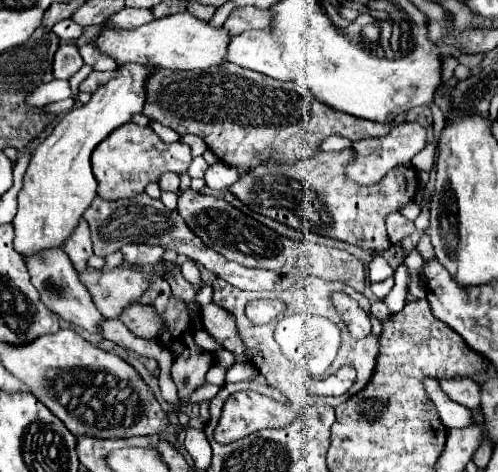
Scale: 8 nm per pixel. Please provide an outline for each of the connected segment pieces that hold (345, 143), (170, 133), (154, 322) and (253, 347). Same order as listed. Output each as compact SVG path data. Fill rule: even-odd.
M328 137L328 139L324 139L322 143L320 143L320 151L342 151L342 149L346 149L346 147L350 147L352 145L352 141L350 139L346 139L346 137Z
M150 121L150 127L152 127L164 141L178 141L178 139L180 139L180 135L178 135L174 129L168 129L168 127L160 125L158 121Z
M132 305L132 307L124 309L124 313L120 313L118 319L136 337L142 337L142 339L156 339L162 331L162 323L160 323L160 317L156 315L156 311L150 307L144 307L144 305Z
M300 277L298 279L298 287L292 289L292 291L280 291L280 293L270 291L270 293L264 293L264 299L282 299L286 305L290 305L290 310L287 306L284 313L278 315L268 325L252 325L250 319L244 315L246 303L250 299L258 299L260 293L240 291L234 285L228 285L222 279L216 279L216 283L214 283L212 289L214 289L214 303L220 305L220 307L224 307L226 311L230 311L236 317L238 331L240 331L242 339L248 343L248 359L256 365L256 369L266 377L266 381L272 387L280 389L290 399L294 399L294 391L298 391L298 387L304 385L306 379L327 377L330 373L338 371L340 367L344 367L344 365L352 365L358 371L358 381L354 383L354 387L346 395L324 399L332 407L340 405L342 401L348 401L348 397L360 393L360 389L364 389L364 385L368 385L368 381L372 379L372 373L376 369L376 357L380 353L378 339L380 339L380 333L382 333L382 323L376 317L372 317L372 313L370 313L370 301L364 295L354 293L348 285L344 285L344 283L332 283L332 281L322 281L318 277ZM332 291L346 293L348 297L356 299L362 309L368 311L368 317L372 321L372 333L368 337L364 337L364 339L350 337L344 321L338 317L338 313L332 307L332 301L330 301ZM322 315L328 317L328 319L332 319L342 329L342 345L324 345L324 327L316 327L316 317L322 317Z

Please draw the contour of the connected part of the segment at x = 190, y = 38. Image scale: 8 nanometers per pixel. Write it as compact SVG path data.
M176 13L154 19L152 23L132 31L102 31L100 37L96 37L96 43L100 51L114 57L118 65L134 61L158 65L164 69L210 69L228 61L228 39L232 39L232 35L224 27L212 27L210 23L192 17L190 13Z

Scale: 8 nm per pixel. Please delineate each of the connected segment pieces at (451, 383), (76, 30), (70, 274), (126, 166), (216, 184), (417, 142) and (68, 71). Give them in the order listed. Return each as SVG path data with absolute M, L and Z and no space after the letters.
M450 377L440 381L440 387L452 401L460 401L468 409L480 407L480 387L474 379L468 377Z
M64 19L56 25L56 35L64 41L76 41L82 37L82 33L84 33L84 29L80 25L76 25L72 19Z
M56 247L56 249L48 249L48 253L40 253L40 257L24 257L26 265L28 265L28 273L32 277L32 285L38 289L40 293L40 301L54 311L58 317L84 327L86 331L98 333L98 323L104 319L100 315L100 311L92 305L92 297L86 291L86 287L80 283L78 273L74 269L74 265L70 263L68 255Z
M136 123L118 127L92 153L92 169L98 181L98 195L102 199L134 197L142 193L148 183L158 181L166 171L174 171L178 175L186 173L190 163L192 155L188 145L164 143L150 127L140 127Z
M219 161L211 165L204 175L205 183L213 189L224 189L240 178L234 167Z
M400 123L396 125L388 135L374 137L374 139L362 139L352 145L354 157L348 163L348 169L344 169L344 175L354 181L356 185L376 185L390 169L398 165L406 165L412 161L416 153L420 153L426 147L426 129L418 123Z
M60 45L54 57L54 77L70 79L82 65L84 65L84 59L80 57L76 45Z

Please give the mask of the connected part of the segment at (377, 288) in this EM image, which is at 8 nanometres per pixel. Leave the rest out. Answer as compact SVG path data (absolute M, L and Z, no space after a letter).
M389 277L388 279L382 282L373 283L371 285L371 290L377 296L378 299L383 299L386 295L388 295L393 286L394 278Z

